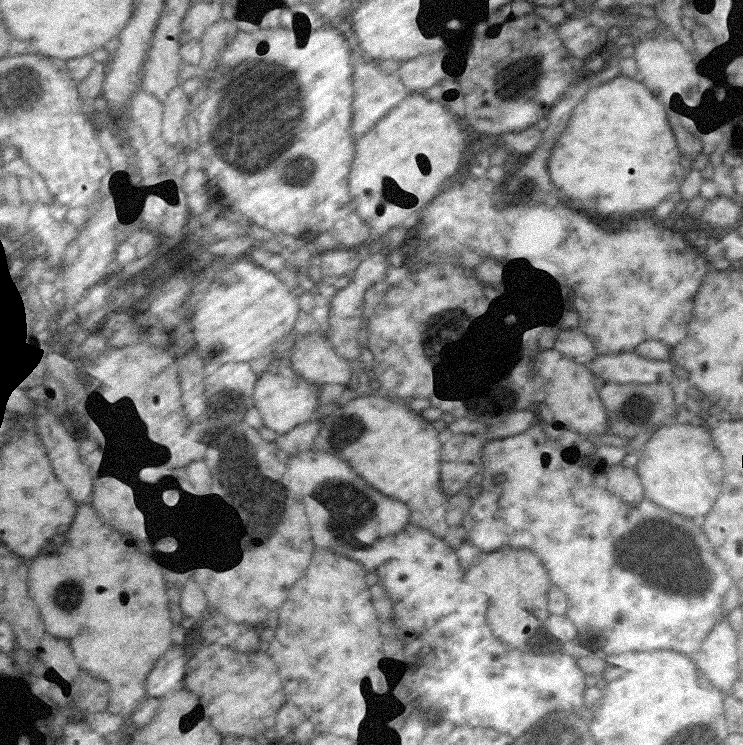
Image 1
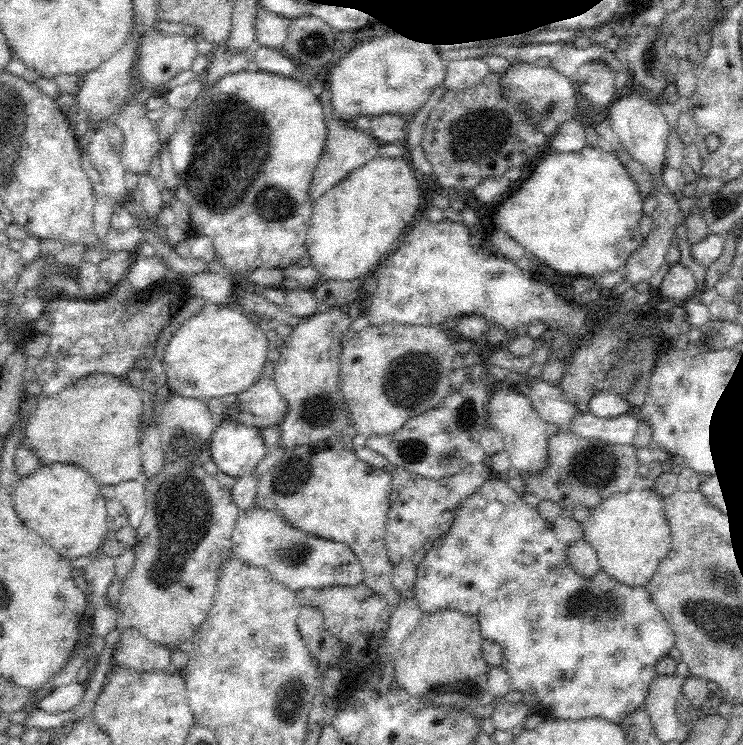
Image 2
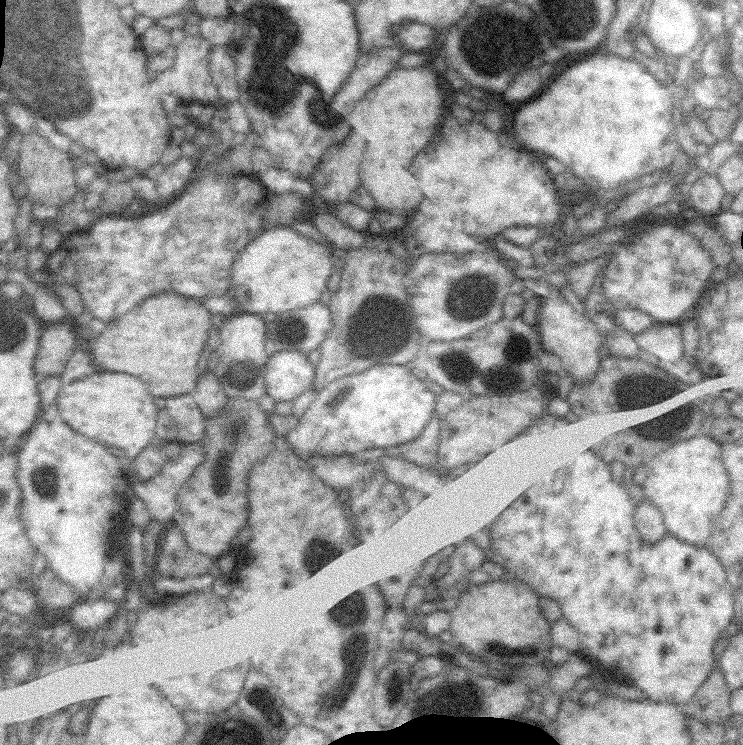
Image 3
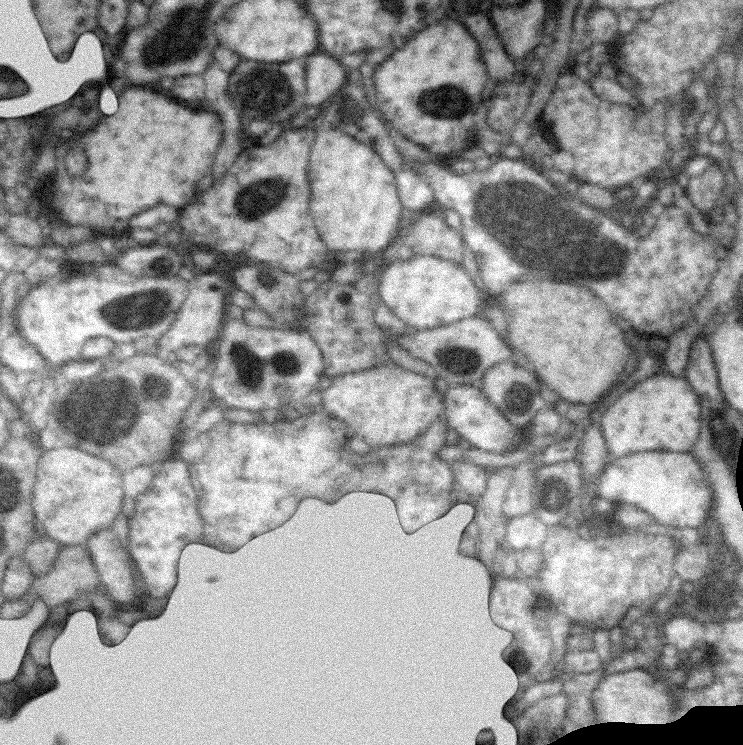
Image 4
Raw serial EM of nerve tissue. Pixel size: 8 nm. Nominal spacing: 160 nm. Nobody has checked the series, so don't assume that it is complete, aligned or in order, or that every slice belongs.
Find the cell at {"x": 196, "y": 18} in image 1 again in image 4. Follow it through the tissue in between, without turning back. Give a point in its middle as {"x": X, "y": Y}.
{"x": 520, "y": 26}

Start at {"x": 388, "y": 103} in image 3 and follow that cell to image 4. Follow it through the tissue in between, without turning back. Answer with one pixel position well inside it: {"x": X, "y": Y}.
{"x": 354, "y": 204}

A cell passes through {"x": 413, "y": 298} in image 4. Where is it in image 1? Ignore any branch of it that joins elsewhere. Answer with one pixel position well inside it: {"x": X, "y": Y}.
{"x": 247, "y": 308}

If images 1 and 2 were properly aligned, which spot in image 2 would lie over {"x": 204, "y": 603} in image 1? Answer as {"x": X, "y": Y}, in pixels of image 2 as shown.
{"x": 125, "y": 618}

